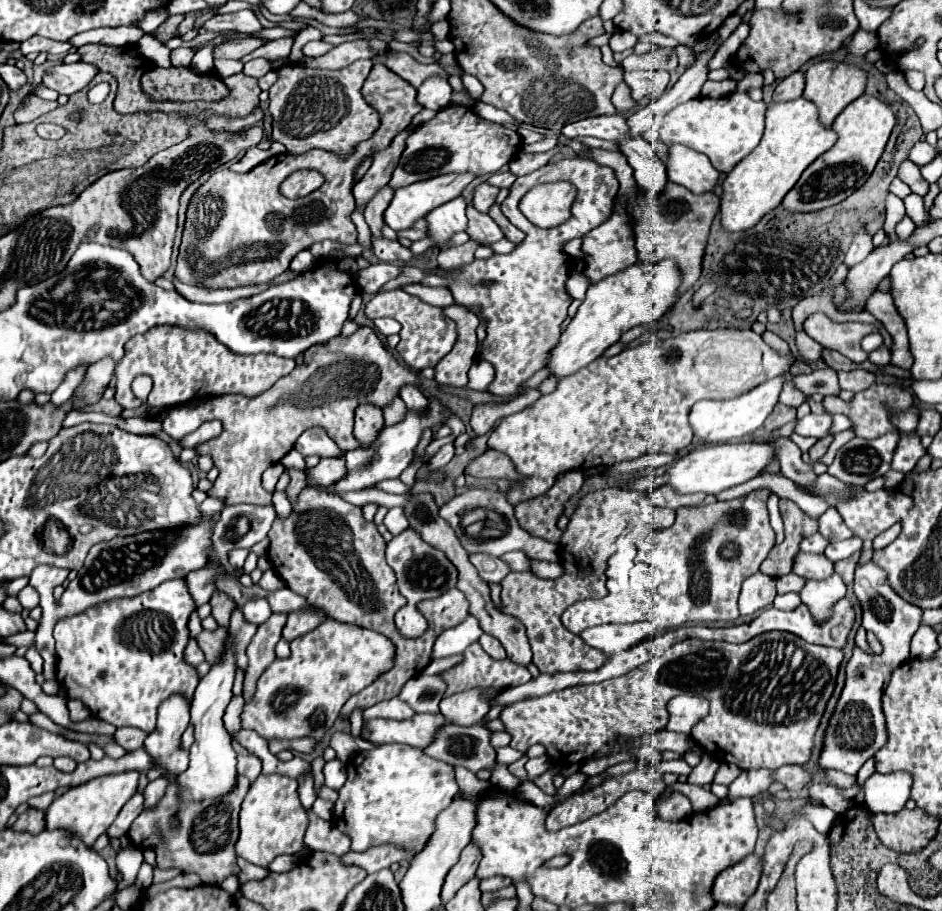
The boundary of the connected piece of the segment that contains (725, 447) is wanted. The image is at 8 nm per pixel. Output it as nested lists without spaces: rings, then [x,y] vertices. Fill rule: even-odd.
[[[736,442],[736,444],[710,444],[700,446],[686,456],[678,458],[672,468],[666,470],[668,484],[676,488],[680,494],[704,492],[704,494],[718,494],[726,488],[738,486],[756,478],[766,470],[766,466],[776,458],[776,446],[770,444],[756,444],[756,442]]]

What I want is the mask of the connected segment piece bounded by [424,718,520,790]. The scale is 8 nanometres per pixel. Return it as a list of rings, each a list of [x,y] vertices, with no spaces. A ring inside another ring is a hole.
[[[482,718],[480,722],[476,722],[474,726],[448,724],[448,726],[444,726],[444,728],[440,730],[440,734],[436,736],[436,740],[434,740],[424,752],[426,752],[428,756],[436,758],[436,760],[446,762],[446,764],[464,766],[464,768],[468,768],[468,770],[474,772],[474,774],[480,772],[480,770],[490,770],[490,774],[492,774],[490,784],[492,784],[492,786],[506,786],[506,790],[516,790],[520,782],[508,772],[508,766],[496,762],[496,750],[490,746],[490,736],[492,736],[492,732],[488,730],[484,718]]]

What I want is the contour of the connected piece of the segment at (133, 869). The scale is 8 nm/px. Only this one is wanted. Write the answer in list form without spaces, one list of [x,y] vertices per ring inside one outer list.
[[[122,848],[118,852],[118,856],[116,856],[116,868],[120,874],[118,890],[134,884],[136,874],[140,870],[140,862],[142,862],[142,852],[138,848]]]

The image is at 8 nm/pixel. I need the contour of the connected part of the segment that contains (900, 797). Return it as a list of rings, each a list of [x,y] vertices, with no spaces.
[[[906,772],[894,774],[872,774],[864,784],[866,790],[866,808],[870,812],[900,812],[910,800],[912,778]]]

